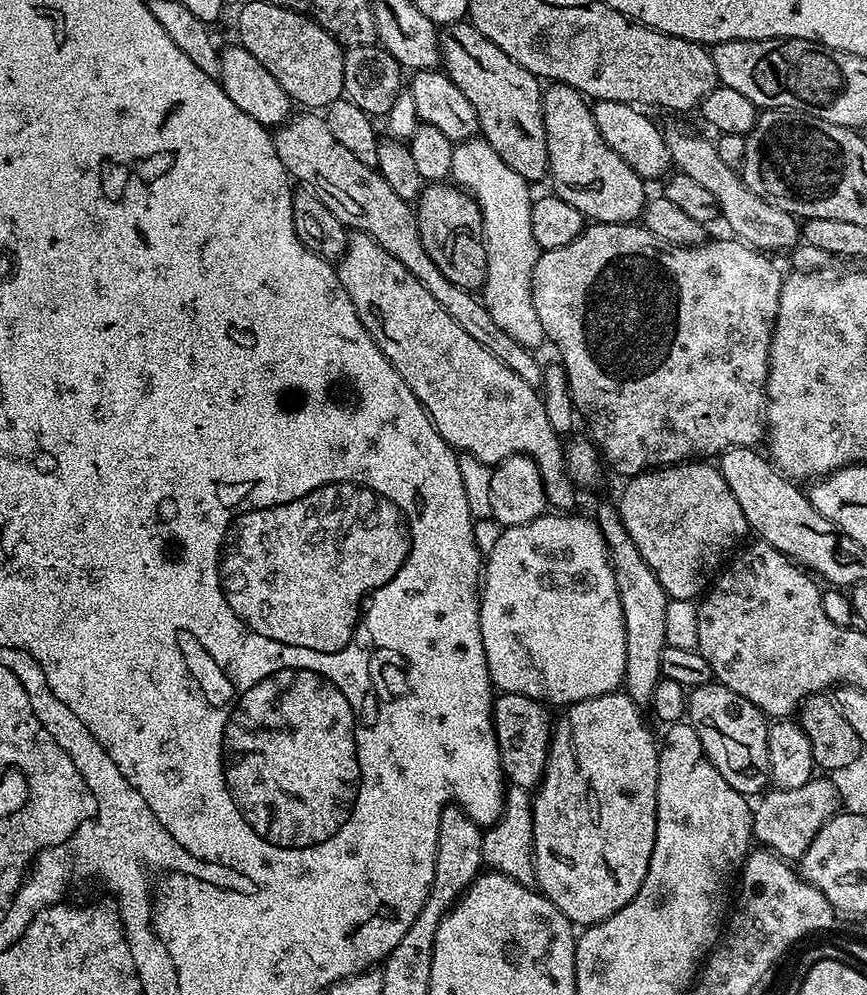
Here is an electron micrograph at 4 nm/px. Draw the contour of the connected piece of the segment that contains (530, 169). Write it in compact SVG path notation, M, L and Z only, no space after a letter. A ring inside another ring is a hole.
M471 22L445 24L439 34L443 71L448 73L454 86L466 94L470 106L474 106L474 114L478 114L480 123L479 135L498 152L506 166L526 181L545 179L548 176L548 151L541 81L530 74L530 70L518 66L510 54L498 50L498 46L494 46L494 42Z

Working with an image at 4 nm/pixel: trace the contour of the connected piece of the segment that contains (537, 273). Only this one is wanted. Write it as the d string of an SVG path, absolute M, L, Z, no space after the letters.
M589 223L584 231L580 233L578 238L574 238L574 242L570 242L566 246L562 246L555 252L541 254L537 258L537 264L533 268L532 274L532 294L534 309L537 310L538 319L542 322L542 330L544 331L544 339L550 345L560 351L558 357L559 363L563 365L565 374L568 376L569 394L572 397L572 406L575 411L588 419L588 432L592 444L602 453L602 460L605 465L608 464L616 472L621 472L624 478L639 476L642 472L651 472L657 468L667 468L674 464L683 464L685 462L695 461L697 458L716 458L720 453L725 452L728 448L756 448L757 445L765 439L766 436L766 417L764 414L764 405L766 403L766 389L768 387L768 355L770 354L770 346L772 345L772 331L776 325L776 315L778 314L778 298L780 297L780 286L782 283L782 272L772 265L773 257L765 254L755 248L749 248L742 240L735 238L727 238L728 240L716 240L705 242L693 249L681 248L674 244L665 244L659 240L654 234L650 234L650 230L646 230L639 223L619 223L619 224L603 224Z

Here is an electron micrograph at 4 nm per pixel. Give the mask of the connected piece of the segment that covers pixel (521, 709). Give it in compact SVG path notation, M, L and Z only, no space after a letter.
M500 692L492 706L492 722L496 730L500 768L505 781L511 786L535 789L544 777L544 767L548 761L548 742L550 739L549 709L534 698L522 694Z

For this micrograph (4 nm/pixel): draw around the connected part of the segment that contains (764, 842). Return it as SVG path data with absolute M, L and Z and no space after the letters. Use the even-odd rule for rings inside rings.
M813 778L806 786L798 786L795 790L773 787L759 797L752 810L752 839L757 845L789 861L799 861L806 854L810 842L814 842L814 834L822 830L822 826L838 811L838 797L833 781L828 778Z

